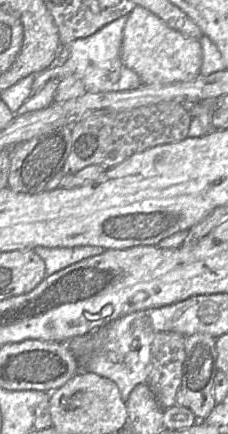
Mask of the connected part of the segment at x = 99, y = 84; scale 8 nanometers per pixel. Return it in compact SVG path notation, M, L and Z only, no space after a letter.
M122 16L99 29L94 34L76 39L66 44L71 52L70 59L63 66L51 65L46 70L37 74L33 85L32 95L40 91L52 79L61 80L68 76L78 77L84 84L86 91L91 93L130 91L142 85L139 76L126 67L121 60L123 31L128 16Z

